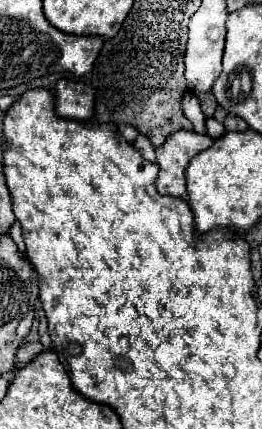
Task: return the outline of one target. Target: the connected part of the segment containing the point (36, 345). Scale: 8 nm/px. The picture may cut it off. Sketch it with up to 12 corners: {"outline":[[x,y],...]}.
{"outline":[[24,342],[18,348],[16,360],[30,362],[34,354],[40,354],[40,342]]}

